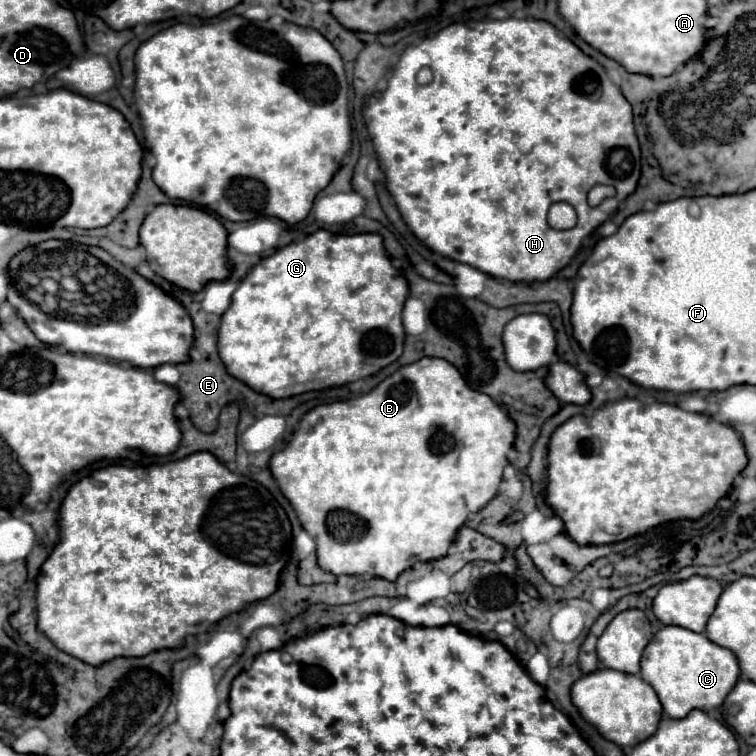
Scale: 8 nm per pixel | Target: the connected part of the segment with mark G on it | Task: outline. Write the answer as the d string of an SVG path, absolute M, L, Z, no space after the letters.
M319 229L313 235L305 237L303 241L295 241L295 243L275 251L273 255L265 257L241 281L239 289L233 293L231 307L221 317L219 355L221 355L223 363L227 365L229 375L237 377L239 381L249 385L251 389L255 389L259 393L265 393L265 395L269 395L273 399L285 399L285 397L295 397L295 395L301 395L301 393L307 393L307 391L325 391L325 389L331 389L331 387L341 387L341 385L359 381L363 377L375 375L377 371L381 371L383 367L391 365L393 361L397 361L401 357L403 343L405 343L405 337L407 337L407 333L403 329L401 313L403 313L403 305L405 305L407 295L409 295L407 279L403 277L403 273L399 269L395 269L391 265L391 259L387 257L381 235L377 235L377 233L335 235L335 233L329 233L325 229Z

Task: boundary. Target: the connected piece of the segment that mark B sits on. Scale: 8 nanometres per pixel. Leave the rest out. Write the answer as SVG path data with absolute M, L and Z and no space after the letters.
M423 357L411 365L405 365L399 371L395 371L391 377L381 381L371 393L365 393L357 399L339 401L339 403L331 403L331 405L319 405L319 407L311 409L301 419L291 441L271 457L269 469L271 469L273 477L277 479L283 495L291 501L305 531L315 539L317 559L319 559L319 567L323 571L329 571L335 575L365 575L367 573L371 577L395 581L405 569L413 567L415 563L429 563L429 561L445 557L449 545L453 543L453 537L465 525L469 515L481 511L497 495L499 485L503 481L503 469L509 465L507 453L513 449L515 435L517 435L515 421L489 395L473 391L465 383L465 379L461 377L461 373L455 365L451 365L449 361L439 359L439 357Z

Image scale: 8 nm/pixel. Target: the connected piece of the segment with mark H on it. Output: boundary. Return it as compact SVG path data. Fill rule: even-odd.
M485 18L483 20L470 20L469 23L455 23L445 29L441 29L435 37L421 41L415 47L405 49L401 55L399 63L393 69L393 77L389 79L387 91L375 99L369 99L369 107L363 111L369 135L371 135L371 121L373 121L373 147L377 153L377 159L381 163L381 169L387 177L387 189L393 195L403 221L409 225L409 229L415 233L419 241L423 241L427 247L433 251L441 253L443 257L449 257L453 261L461 261L467 265L473 265L475 269L481 269L483 273L497 277L497 279L507 279L513 283L535 283L535 281L547 281L555 273L559 273L571 257L579 251L581 241L595 231L611 213L617 211L619 203L625 201L637 187L639 173L641 173L641 155L639 155L639 143L635 137L633 129L633 111L629 101L623 97L621 89L607 77L605 69L587 57L573 41L569 41L559 29L555 29L547 21L539 19L509 19L496 20ZM421 67L431 67L433 71L433 81L429 85L419 85L415 75ZM595 185L613 185L617 189L617 195L613 199L605 199L599 207L591 207L587 203L587 193ZM555 201L565 201L575 207L577 211L577 225L575 229L567 231L557 231L549 227L547 223L547 211Z

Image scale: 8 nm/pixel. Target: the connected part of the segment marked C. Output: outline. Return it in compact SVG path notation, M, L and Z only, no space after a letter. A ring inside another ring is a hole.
M663 627L641 657L641 677L655 689L663 713L669 717L685 717L689 709L711 711L721 707L725 693L737 685L739 675L741 669L733 651L713 645L705 633L693 633L681 627Z

